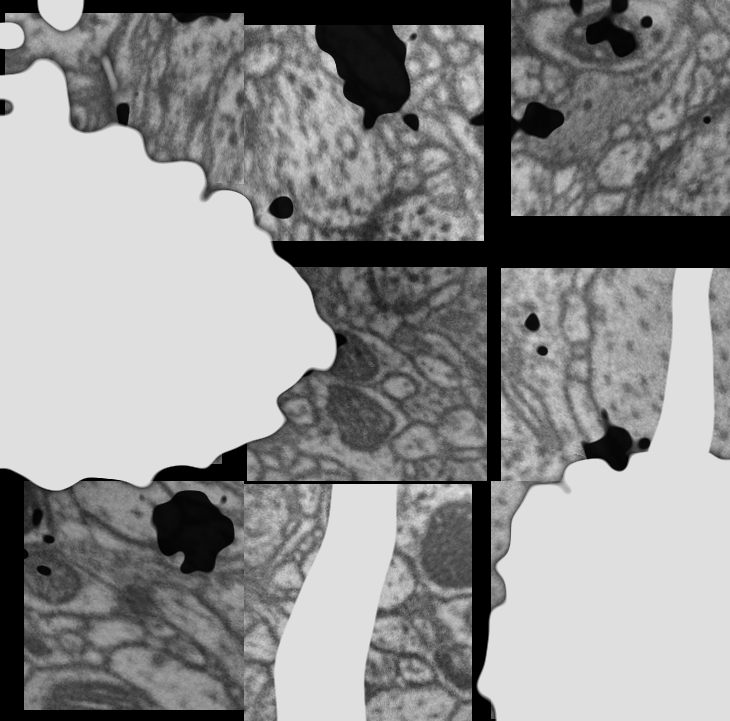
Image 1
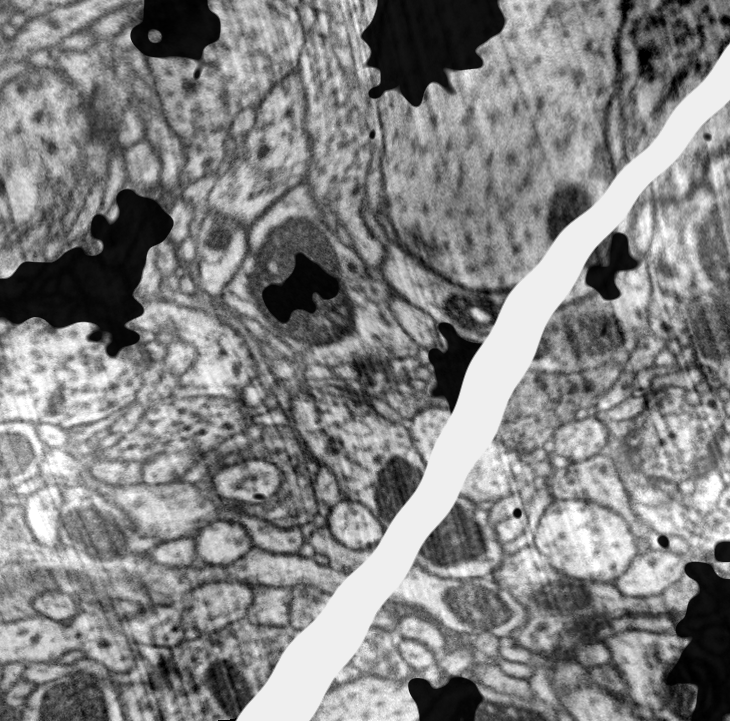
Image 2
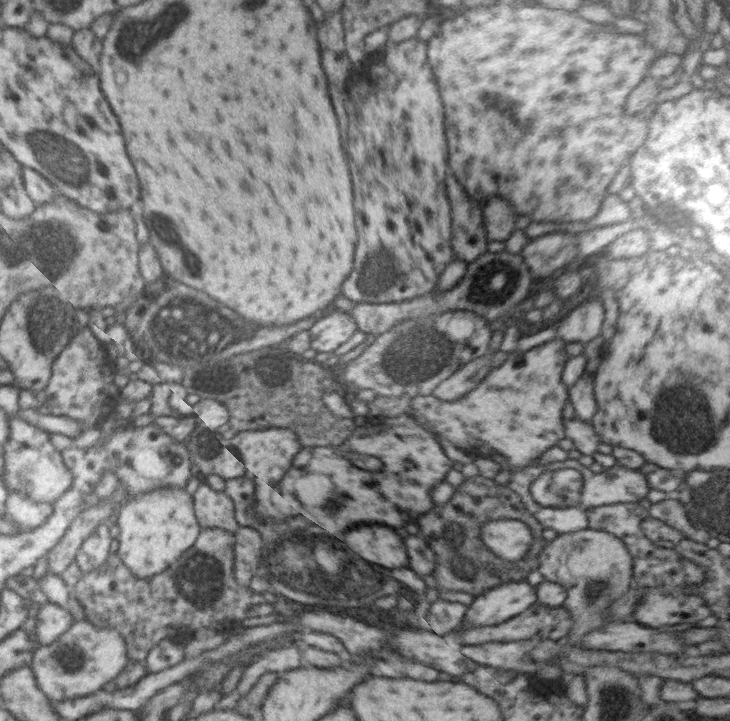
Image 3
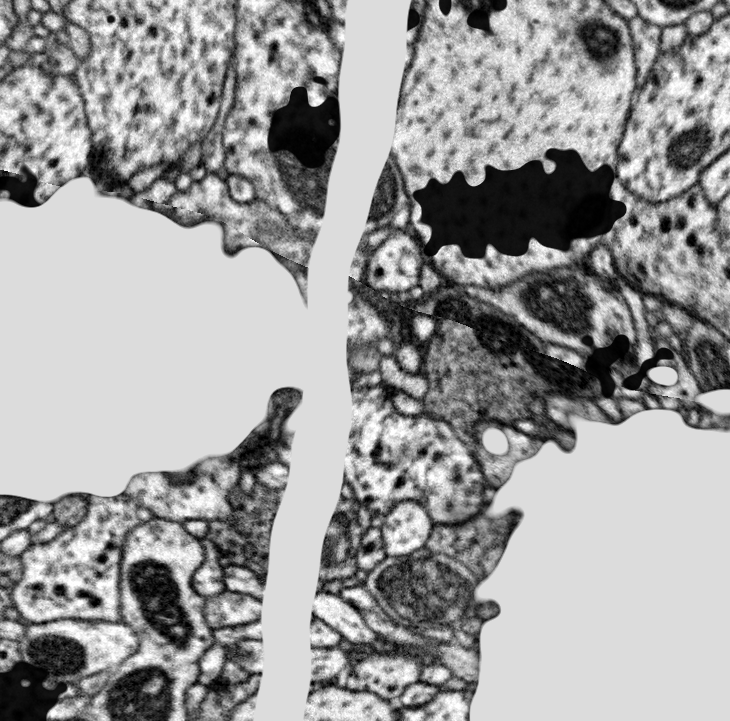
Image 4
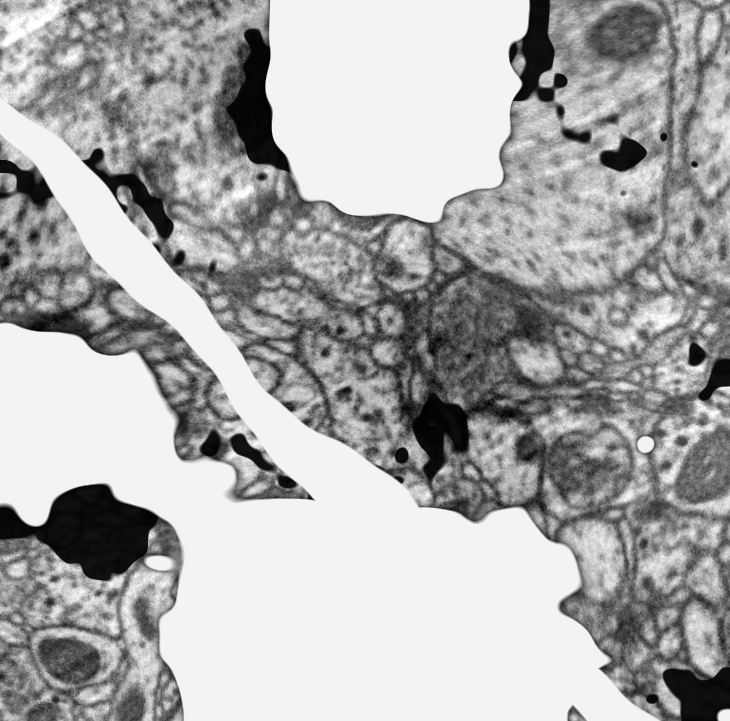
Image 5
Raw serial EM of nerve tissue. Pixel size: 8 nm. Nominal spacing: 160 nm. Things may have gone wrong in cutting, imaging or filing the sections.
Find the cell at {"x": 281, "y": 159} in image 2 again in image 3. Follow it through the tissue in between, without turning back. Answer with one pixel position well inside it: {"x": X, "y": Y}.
{"x": 464, "y": 238}

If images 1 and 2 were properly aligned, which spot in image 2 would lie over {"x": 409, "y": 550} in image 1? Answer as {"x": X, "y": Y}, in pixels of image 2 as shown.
{"x": 369, "y": 507}

